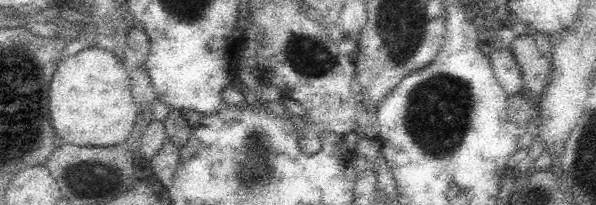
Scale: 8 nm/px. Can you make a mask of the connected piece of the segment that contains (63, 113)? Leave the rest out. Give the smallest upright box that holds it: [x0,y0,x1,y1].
[49,46,141,147]

